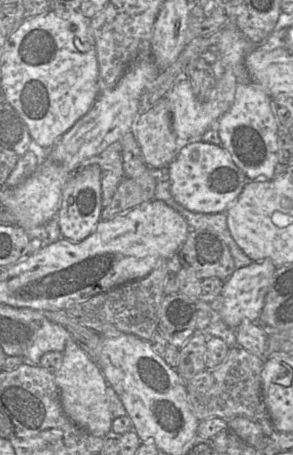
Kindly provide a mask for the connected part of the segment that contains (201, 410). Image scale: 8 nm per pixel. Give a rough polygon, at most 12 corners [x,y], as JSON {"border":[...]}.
{"border":[[210,312],[203,334],[230,348],[185,384],[199,421],[246,417],[276,429],[262,390],[264,359],[239,347]]}

